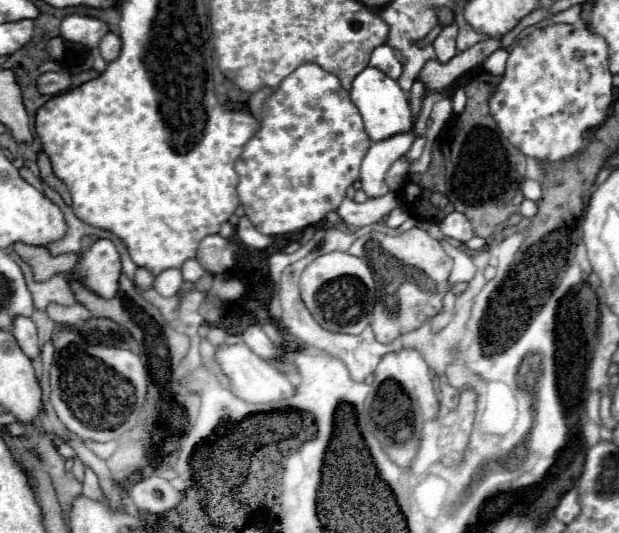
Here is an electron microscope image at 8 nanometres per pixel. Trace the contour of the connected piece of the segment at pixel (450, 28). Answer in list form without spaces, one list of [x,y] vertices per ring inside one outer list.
[[[452,22],[452,24],[444,26],[442,32],[438,34],[438,38],[434,40],[434,50],[436,50],[440,62],[448,62],[456,54],[456,34],[458,34],[458,26],[456,26],[456,22]]]

